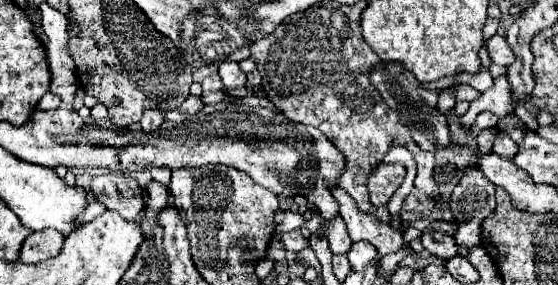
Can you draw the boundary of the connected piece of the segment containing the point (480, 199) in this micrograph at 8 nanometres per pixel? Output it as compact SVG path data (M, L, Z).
M474 159L472 167L466 167L450 199L450 211L454 215L454 221L458 223L456 243L460 247L470 249L480 243L480 225L484 217L488 217L488 213L492 213L492 209L496 207L494 191L496 185L492 185L480 173Z

